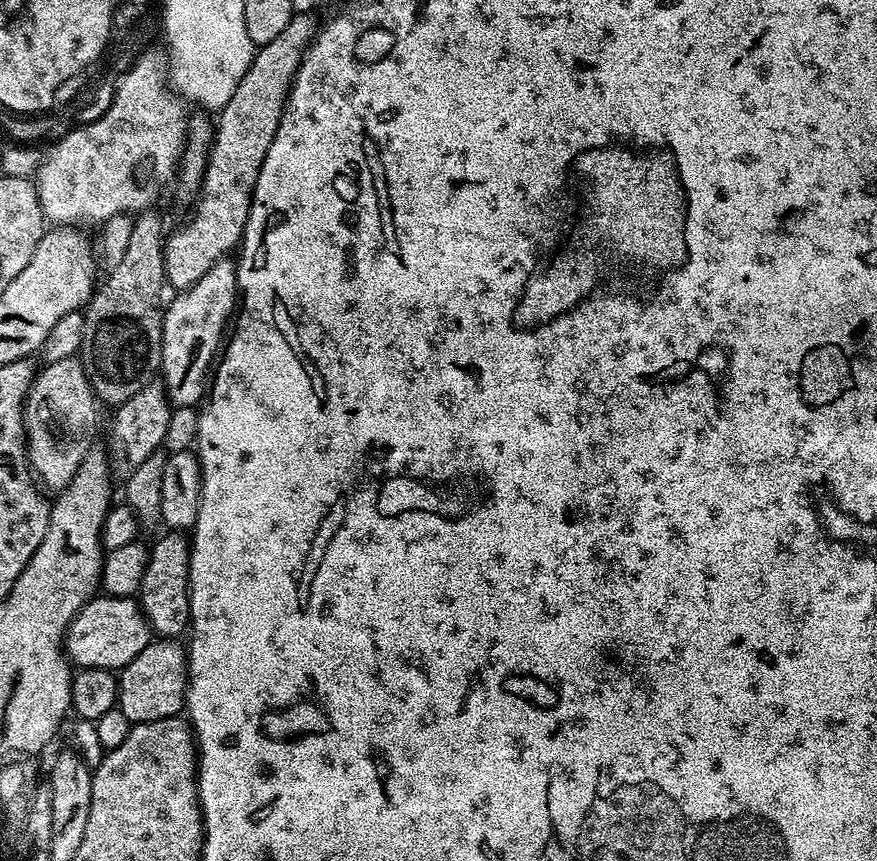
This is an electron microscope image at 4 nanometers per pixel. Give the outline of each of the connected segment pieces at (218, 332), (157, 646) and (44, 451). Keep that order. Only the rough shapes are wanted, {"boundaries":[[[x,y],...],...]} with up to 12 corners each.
{"boundaries":[[[218,261],[164,308],[162,383],[173,406],[205,399],[238,304]],[[153,639],[119,669],[116,707],[132,724],[180,716],[188,653]],[[79,357],[37,371],[24,401],[45,489],[77,473],[98,422]]]}

